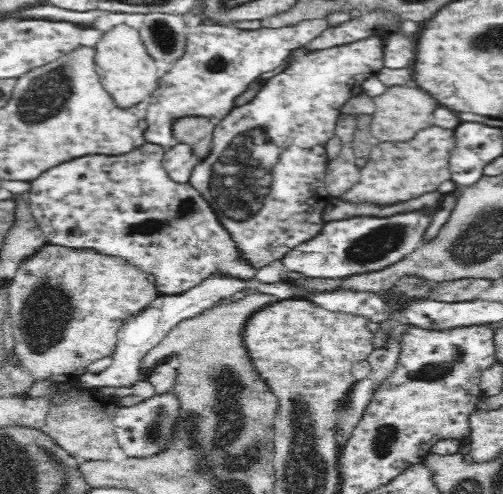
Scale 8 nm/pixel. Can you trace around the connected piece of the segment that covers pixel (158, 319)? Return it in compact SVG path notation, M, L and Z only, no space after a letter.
M212 272L206 280L202 280L198 286L190 290L177 294L178 296L160 296L146 310L133 314L124 321L119 330L117 345L113 352L112 363L107 369L100 373L84 373L76 378L73 384L86 389L93 389L102 386L112 386L112 388L130 388L135 382L142 380L141 362L150 348L154 348L167 332L184 319L193 319L205 313L206 310L218 306L222 302L228 301L240 290L250 290L251 293L262 293L274 296L279 300L295 299L298 297L298 287L292 287L289 282L274 282L264 284L255 278L252 280L240 280L232 278L223 272Z

